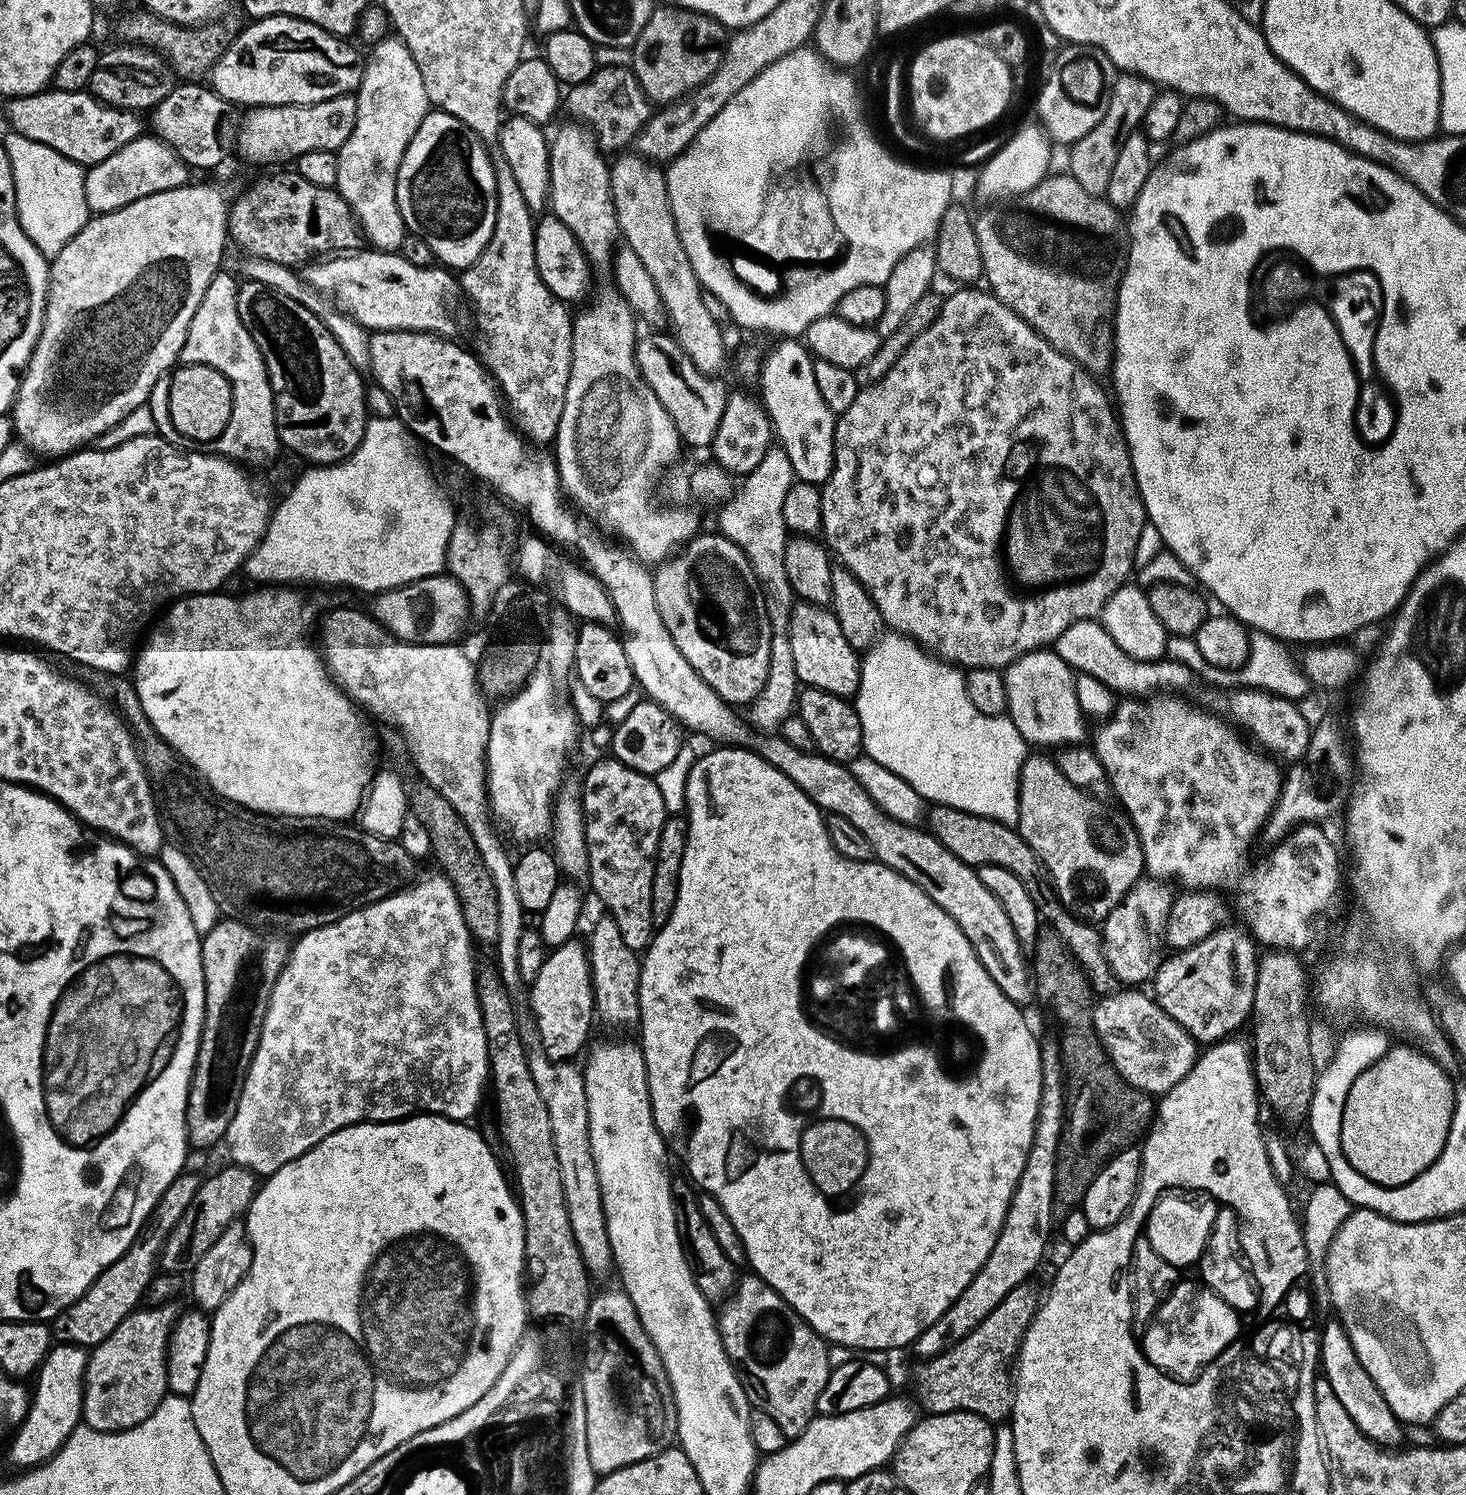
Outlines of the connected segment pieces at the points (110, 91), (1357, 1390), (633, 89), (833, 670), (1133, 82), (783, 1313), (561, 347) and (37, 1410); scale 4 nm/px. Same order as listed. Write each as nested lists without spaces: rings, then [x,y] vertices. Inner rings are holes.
[[[127,42],[117,43],[117,48],[100,52],[98,66],[94,66],[94,74],[90,78],[88,88],[92,95],[103,104],[115,108],[125,108],[131,112],[143,113],[156,107],[162,98],[171,94],[178,83],[178,77],[168,61],[158,52],[142,48]]]
[[[1330,1318],[1325,1326],[1320,1330],[1320,1360],[1322,1362],[1322,1372],[1324,1379],[1330,1382],[1334,1389],[1334,1396],[1338,1402],[1346,1409],[1346,1414],[1353,1419],[1362,1433],[1378,1444],[1380,1447],[1397,1447],[1401,1442],[1404,1430],[1401,1421],[1390,1410],[1386,1398],[1382,1397],[1382,1392],[1375,1385],[1373,1378],[1366,1372],[1362,1362],[1358,1361],[1358,1356],[1354,1351],[1354,1346],[1350,1343],[1350,1338],[1341,1326],[1340,1321]]]
[[[612,64],[609,68],[597,67],[596,71],[584,83],[571,85],[568,92],[569,117],[575,118],[581,125],[587,126],[598,137],[598,144],[605,153],[619,153],[635,141],[637,133],[650,119],[654,104],[643,92],[638,78],[631,67]]]
[[[793,603],[788,633],[790,651],[794,654],[796,679],[801,685],[830,690],[830,694],[845,698],[855,697],[860,688],[862,660],[857,649],[852,648],[850,642],[846,642],[846,634],[842,634],[842,626],[838,626],[838,618],[833,612],[819,604]]]
[[[1135,74],[1117,75],[1114,86],[1110,90],[1110,106],[1106,106],[1106,114],[1102,114],[1102,122],[1090,130],[1090,134],[1082,134],[1067,149],[1067,171],[1078,180],[1079,185],[1094,196],[1104,196],[1106,186],[1110,183],[1110,174],[1114,170],[1114,161],[1118,159],[1118,150],[1122,150],[1122,142],[1130,138],[1132,132],[1143,125],[1146,110],[1150,110],[1150,102],[1154,102],[1158,88],[1145,76]]]
[[[755,1274],[741,1275],[732,1289],[731,1296],[718,1308],[718,1327],[726,1354],[736,1366],[740,1385],[749,1404],[758,1412],[764,1412],[774,1420],[782,1434],[791,1438],[802,1434],[806,1426],[818,1414],[818,1394],[826,1386],[830,1371],[829,1345],[788,1305],[781,1296]]]
[[[507,166],[496,169],[496,217],[494,234],[490,242],[478,254],[470,267],[459,273],[461,293],[472,303],[476,324],[484,331],[484,356],[482,363],[488,369],[500,390],[507,415],[521,436],[533,445],[548,446],[555,441],[558,422],[562,418],[562,406],[566,402],[566,382],[570,382],[572,365],[572,321],[573,313],[568,313],[569,305],[548,289],[546,282],[538,274],[534,258],[534,216],[527,202],[514,182],[512,172]]]
[[[55,1343],[37,1369],[26,1418],[13,1433],[8,1458],[17,1468],[27,1470],[43,1464],[59,1452],[81,1423],[84,1407],[84,1378],[87,1349],[76,1344]]]

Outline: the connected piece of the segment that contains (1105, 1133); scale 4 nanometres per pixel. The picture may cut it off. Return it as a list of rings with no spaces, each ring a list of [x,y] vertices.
[[[1041,927],[1036,936],[1034,951],[1030,956],[1030,972],[1034,977],[1034,992],[1037,997],[1048,1003],[1050,1011],[1056,1015],[1056,1024],[1060,1027],[1058,1043],[1060,1058],[1064,1062],[1066,1073],[1066,1131],[1062,1137],[1062,1151],[1056,1159],[1056,1177],[1054,1178],[1054,1198],[1052,1199],[1052,1218],[1059,1222],[1066,1218],[1076,1208],[1084,1203],[1086,1190],[1090,1190],[1090,1182],[1099,1174],[1100,1169],[1118,1153],[1139,1145],[1142,1137],[1151,1129],[1154,1119],[1154,1100],[1147,1092],[1138,1090],[1118,1074],[1112,1065],[1111,1058],[1106,1054],[1098,1034],[1094,1030],[1092,1010],[1094,1007],[1094,993],[1088,976],[1080,969],[1076,959],[1070,954],[1067,944],[1058,938],[1058,934],[1051,928]]]

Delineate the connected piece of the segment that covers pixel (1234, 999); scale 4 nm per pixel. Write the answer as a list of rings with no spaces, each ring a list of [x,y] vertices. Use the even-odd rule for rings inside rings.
[[[1221,926],[1202,942],[1165,955],[1150,981],[1150,992],[1158,1007],[1196,1041],[1204,1046],[1214,1044],[1249,1023],[1257,959],[1258,945],[1243,927]]]

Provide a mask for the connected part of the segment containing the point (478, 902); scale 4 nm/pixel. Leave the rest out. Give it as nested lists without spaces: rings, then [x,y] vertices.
[[[423,782],[417,783],[417,785],[417,788],[413,787],[410,792],[411,815],[428,831],[428,836],[432,839],[432,852],[436,855],[437,862],[440,863],[441,869],[439,868],[439,871],[450,881],[458,894],[462,906],[462,918],[466,918],[468,933],[477,945],[495,946],[498,942],[498,893],[494,888],[494,879],[490,876],[490,872],[486,870],[486,866],[483,865],[470,830],[460,820],[460,816],[455,812],[450,802],[438,790],[432,789],[430,785]]]

